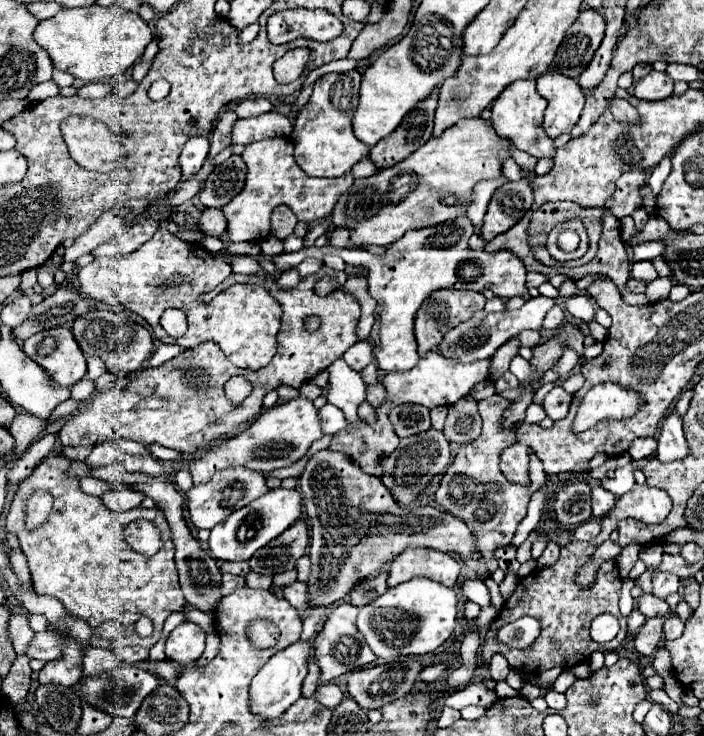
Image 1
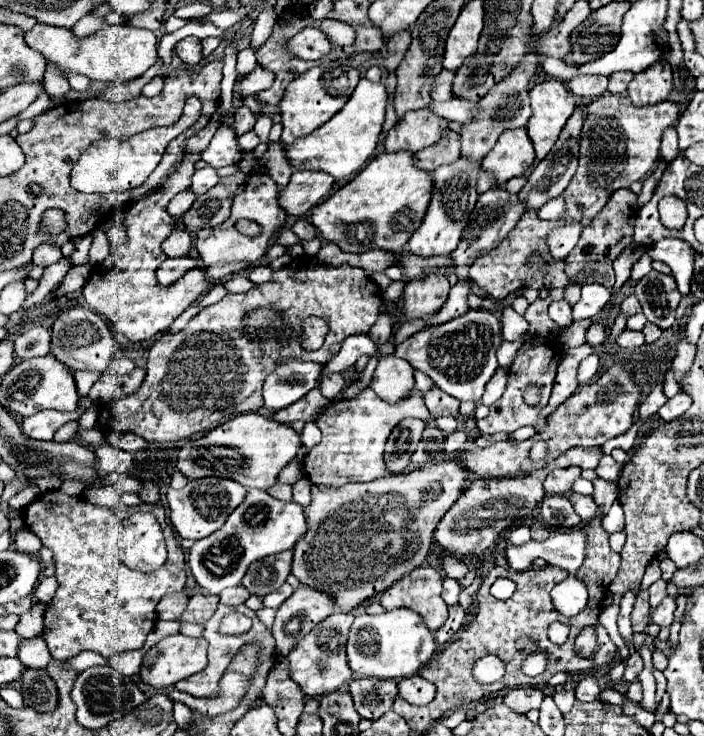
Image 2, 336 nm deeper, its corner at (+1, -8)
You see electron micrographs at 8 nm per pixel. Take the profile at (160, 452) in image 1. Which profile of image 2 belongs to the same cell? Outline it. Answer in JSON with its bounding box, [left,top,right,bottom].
[106,432,146,452]

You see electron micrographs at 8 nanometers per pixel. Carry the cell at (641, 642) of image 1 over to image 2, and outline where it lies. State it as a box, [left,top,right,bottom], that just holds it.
[624,652,644,682]

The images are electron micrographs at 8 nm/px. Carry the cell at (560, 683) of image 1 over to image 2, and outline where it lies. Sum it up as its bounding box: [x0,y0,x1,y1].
[552,690,576,714]

